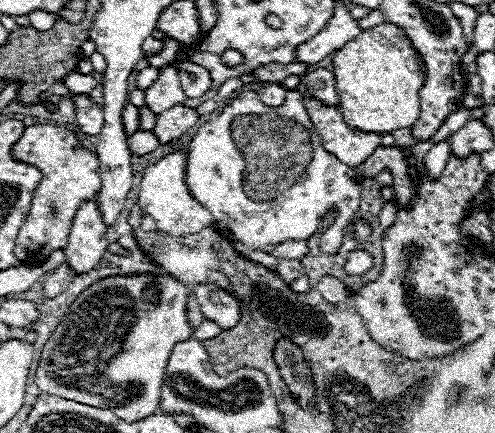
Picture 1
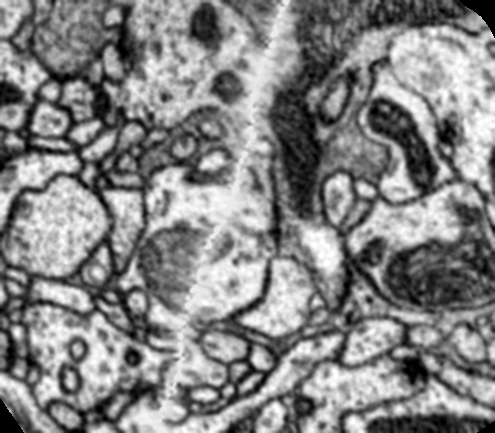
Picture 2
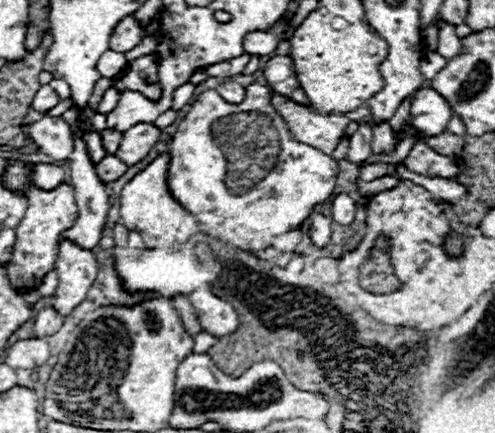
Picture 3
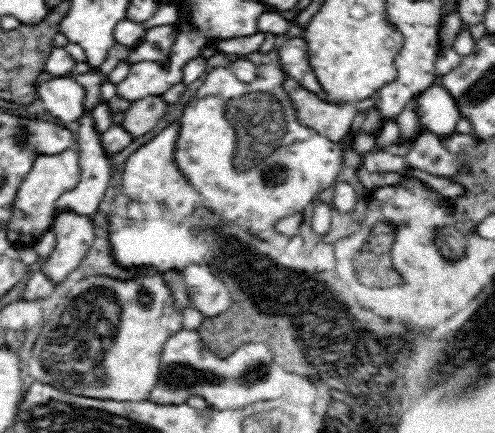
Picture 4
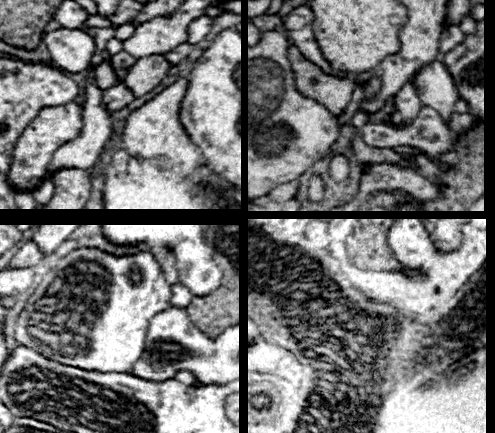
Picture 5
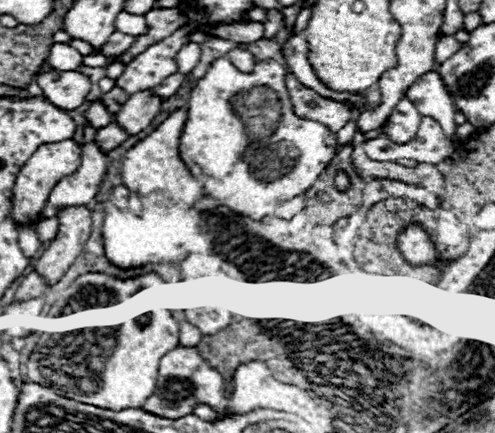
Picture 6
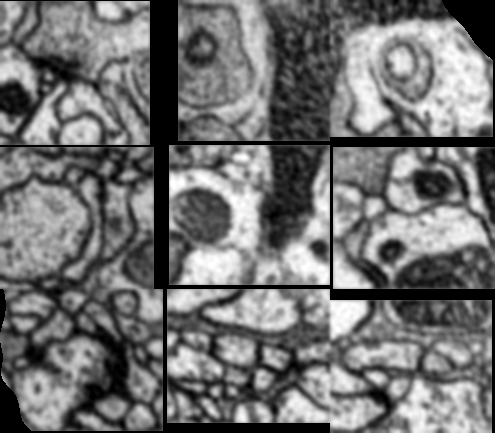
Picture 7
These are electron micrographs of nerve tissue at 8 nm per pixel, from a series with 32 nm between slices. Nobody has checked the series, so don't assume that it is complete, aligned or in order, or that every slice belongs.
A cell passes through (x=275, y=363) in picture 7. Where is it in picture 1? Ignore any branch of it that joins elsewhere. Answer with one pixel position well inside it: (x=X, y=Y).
(x=143, y=141)

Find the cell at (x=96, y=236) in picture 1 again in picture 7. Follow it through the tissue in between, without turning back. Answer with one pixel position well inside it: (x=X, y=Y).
(x=380, y=353)

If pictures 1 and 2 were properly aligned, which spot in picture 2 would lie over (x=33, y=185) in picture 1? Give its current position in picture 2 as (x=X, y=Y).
(x=360, y=416)

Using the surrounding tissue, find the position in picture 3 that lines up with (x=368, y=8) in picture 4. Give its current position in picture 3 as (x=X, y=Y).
(x=349, y=19)

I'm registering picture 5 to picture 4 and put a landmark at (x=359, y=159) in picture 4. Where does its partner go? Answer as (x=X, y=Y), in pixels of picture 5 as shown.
(x=357, y=130)

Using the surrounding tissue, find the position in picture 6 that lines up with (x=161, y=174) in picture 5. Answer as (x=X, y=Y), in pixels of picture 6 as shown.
(x=162, y=209)

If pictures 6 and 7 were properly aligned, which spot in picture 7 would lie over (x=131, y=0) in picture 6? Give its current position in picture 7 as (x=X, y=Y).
(x=143, y=426)

